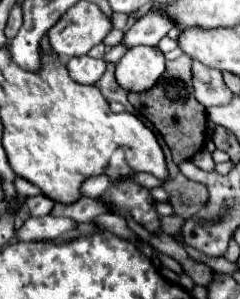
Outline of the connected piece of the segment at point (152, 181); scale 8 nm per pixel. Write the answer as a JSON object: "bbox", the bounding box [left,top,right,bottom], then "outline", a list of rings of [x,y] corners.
{"bbox":[132,173,163,189],"outline":[[[137,173],[132,179],[135,183],[138,183],[139,185],[142,185],[143,187],[146,187],[148,189],[160,187],[163,185],[160,180],[147,173]]]}

